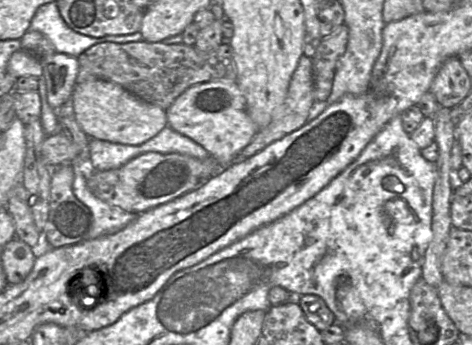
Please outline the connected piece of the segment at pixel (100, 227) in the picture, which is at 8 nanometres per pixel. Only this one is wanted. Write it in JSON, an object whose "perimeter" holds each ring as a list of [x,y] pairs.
{"perimeter":[[[77,156],[70,165],[74,169],[73,193],[92,214],[92,226],[87,239],[113,234],[130,224],[138,214],[126,212],[98,199],[87,184],[88,165]]]}

